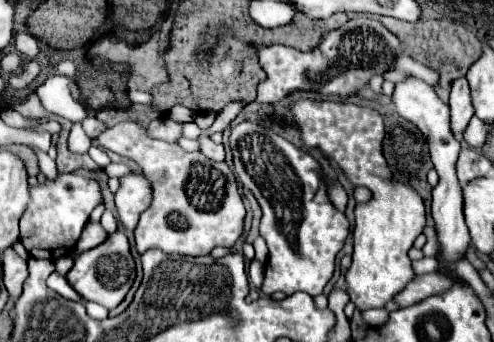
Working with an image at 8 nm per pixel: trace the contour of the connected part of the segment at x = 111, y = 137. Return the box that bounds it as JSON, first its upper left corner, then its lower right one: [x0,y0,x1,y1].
[98,122,246,256]

